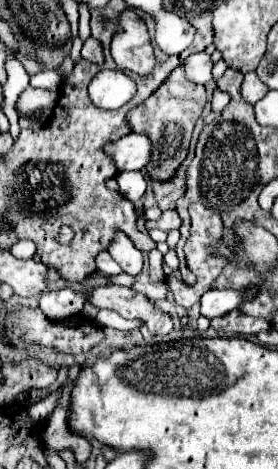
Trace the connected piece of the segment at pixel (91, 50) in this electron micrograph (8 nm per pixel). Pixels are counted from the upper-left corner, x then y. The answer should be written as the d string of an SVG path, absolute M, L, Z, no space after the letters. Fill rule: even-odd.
M89 36L85 42L83 42L83 48L81 48L81 58L89 60L89 62L95 62L95 64L103 64L105 60L103 46L97 38Z

